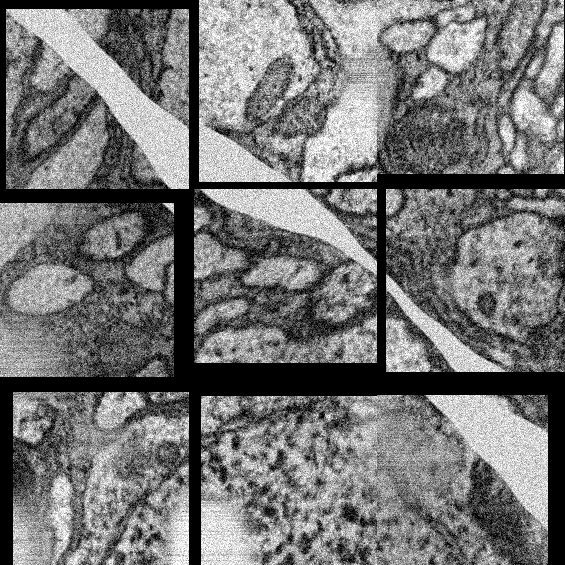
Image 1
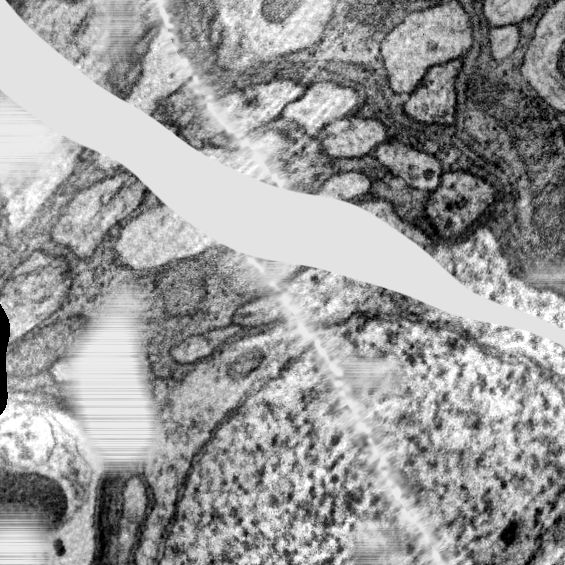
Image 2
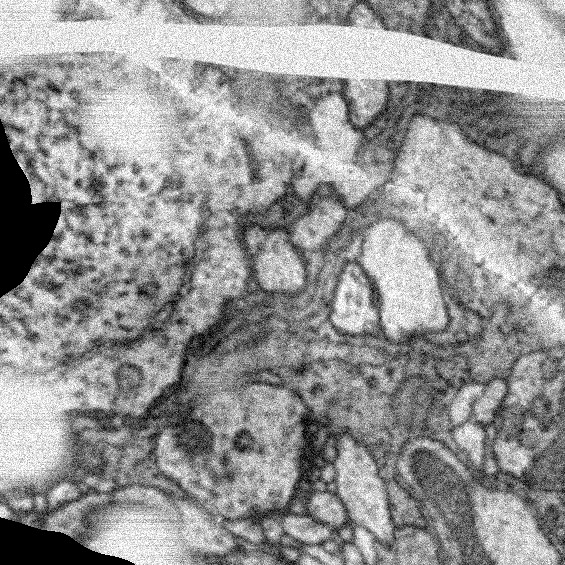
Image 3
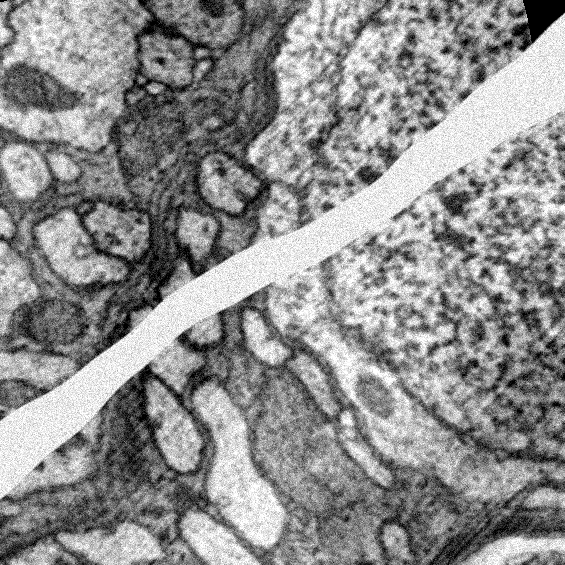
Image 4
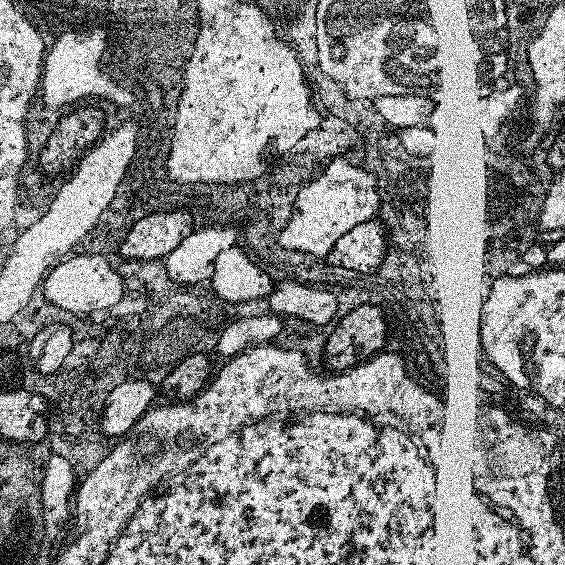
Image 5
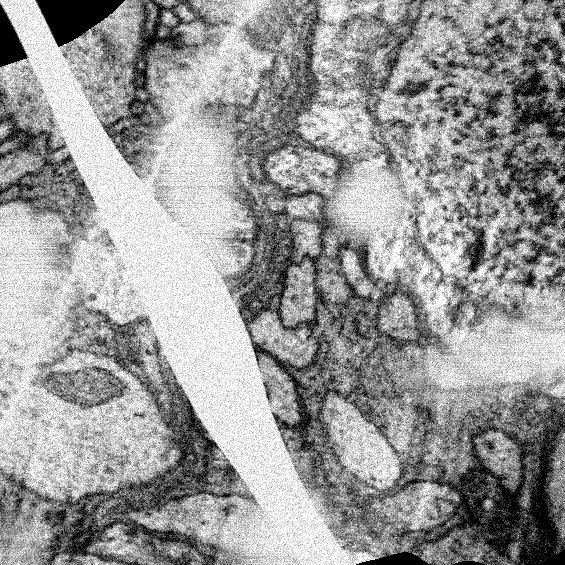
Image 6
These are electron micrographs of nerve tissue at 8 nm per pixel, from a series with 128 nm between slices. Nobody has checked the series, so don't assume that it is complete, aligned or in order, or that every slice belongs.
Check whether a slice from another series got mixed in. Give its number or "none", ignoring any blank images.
none

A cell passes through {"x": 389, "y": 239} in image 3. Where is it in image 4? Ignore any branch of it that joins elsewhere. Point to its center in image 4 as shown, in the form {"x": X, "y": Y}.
{"x": 71, "y": 252}

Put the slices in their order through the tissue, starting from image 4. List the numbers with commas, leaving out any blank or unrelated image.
4, 2, 6, 1, 5, 3

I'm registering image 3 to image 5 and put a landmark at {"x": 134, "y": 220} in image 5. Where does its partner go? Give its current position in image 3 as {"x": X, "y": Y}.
{"x": 393, "y": 93}

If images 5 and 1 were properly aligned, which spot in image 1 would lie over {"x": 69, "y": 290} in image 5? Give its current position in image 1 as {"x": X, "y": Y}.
{"x": 11, "y": 303}

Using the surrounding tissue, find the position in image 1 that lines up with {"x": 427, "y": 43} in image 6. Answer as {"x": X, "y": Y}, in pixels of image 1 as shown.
{"x": 403, "y": 504}

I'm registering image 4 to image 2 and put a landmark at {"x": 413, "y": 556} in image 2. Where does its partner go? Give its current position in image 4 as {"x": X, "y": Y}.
{"x": 542, "y": 211}

